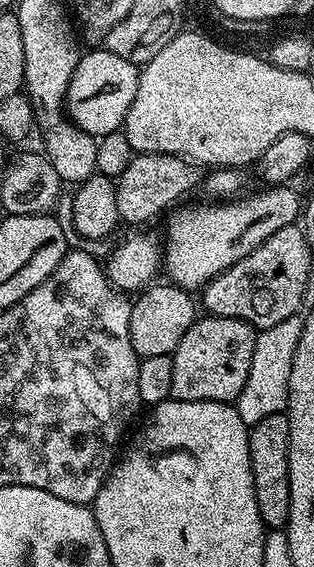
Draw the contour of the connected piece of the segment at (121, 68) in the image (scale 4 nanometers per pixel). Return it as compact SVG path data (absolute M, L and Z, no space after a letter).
M91 49L88 55L80 54L68 85L65 106L67 118L94 137L118 132L129 113L129 105L133 105L133 97L137 97L139 72L136 64L105 49Z

